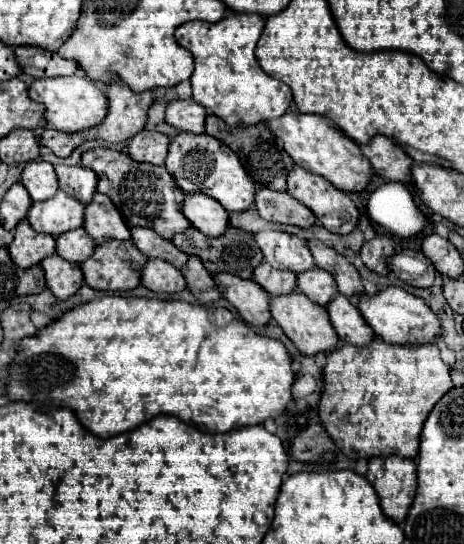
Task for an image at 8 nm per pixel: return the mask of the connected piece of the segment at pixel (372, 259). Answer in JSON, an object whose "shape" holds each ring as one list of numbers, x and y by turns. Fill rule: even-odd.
{"shape":[[375,236,373,240,365,242,361,248,361,260,365,262,365,266,381,276,387,276,389,268,387,268,387,258,393,256,395,248,393,248,393,240,391,236]]}

